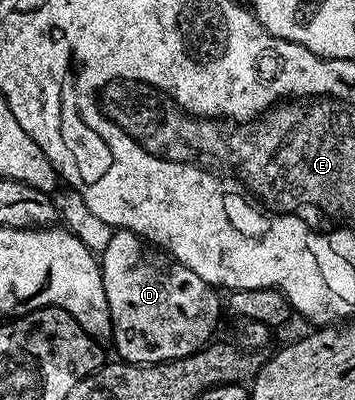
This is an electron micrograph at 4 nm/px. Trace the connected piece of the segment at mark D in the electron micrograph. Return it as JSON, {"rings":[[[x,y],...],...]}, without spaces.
{"rings":[[[119,229],[114,232],[113,238],[107,245],[106,249],[99,253],[99,264],[101,266],[101,278],[103,279],[103,287],[107,295],[107,303],[111,311],[111,323],[113,324],[113,340],[112,348],[117,348],[117,353],[122,362],[131,365],[155,365],[166,361],[176,361],[178,357],[189,357],[198,349],[202,348],[210,340],[209,337],[213,333],[213,328],[217,325],[217,320],[221,317],[221,309],[223,313],[223,301],[217,298],[218,290],[214,286],[209,285],[201,278],[199,273],[191,271],[183,263],[174,261],[172,257],[161,252],[160,249],[149,244],[148,241],[141,240],[131,231]]]}

